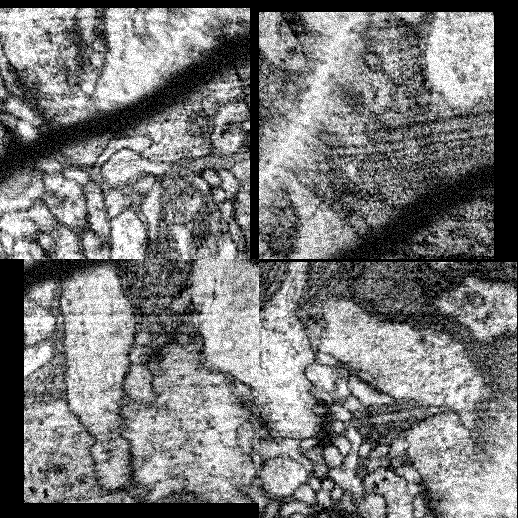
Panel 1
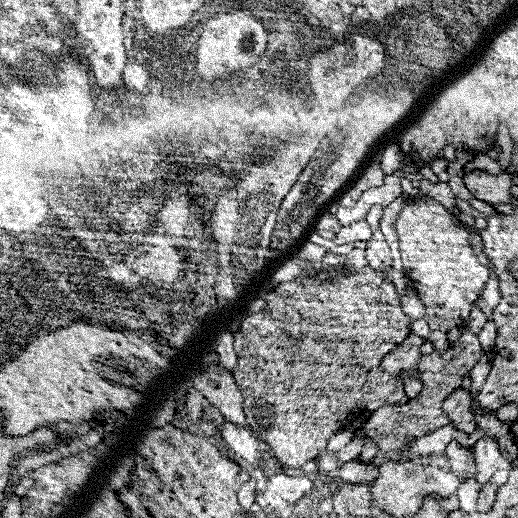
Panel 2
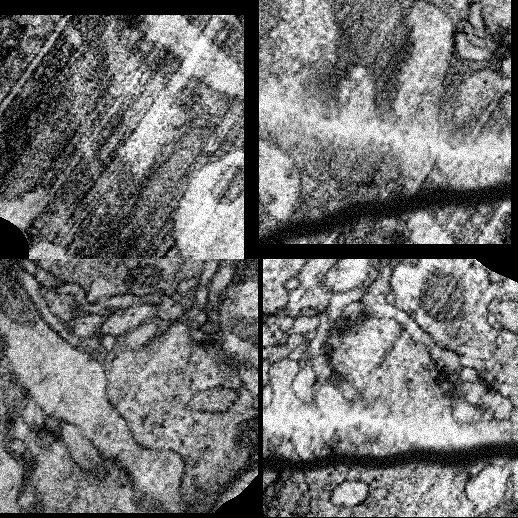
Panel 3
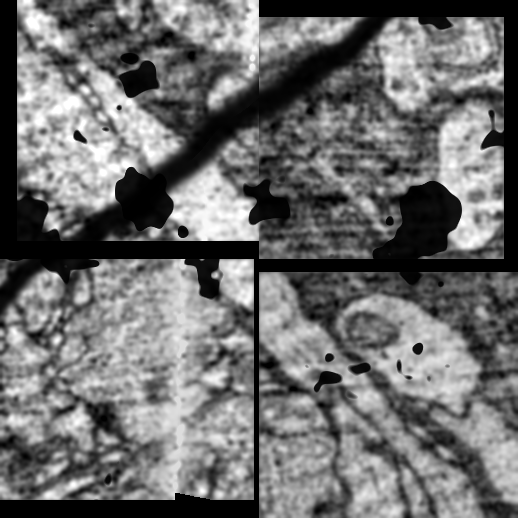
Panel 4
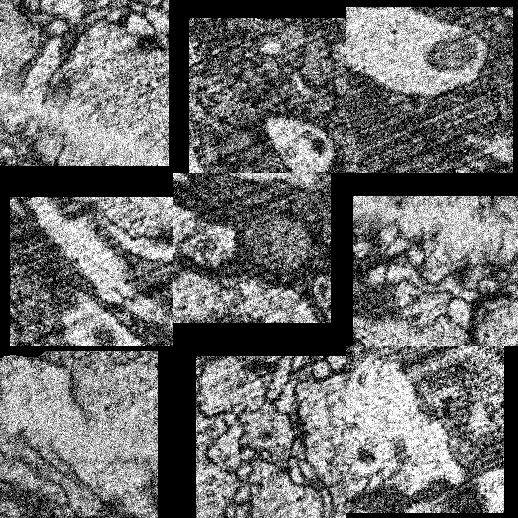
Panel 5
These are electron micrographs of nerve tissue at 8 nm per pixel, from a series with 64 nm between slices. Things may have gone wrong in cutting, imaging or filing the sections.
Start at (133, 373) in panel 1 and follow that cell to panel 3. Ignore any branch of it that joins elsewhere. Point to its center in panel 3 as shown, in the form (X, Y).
(82, 450)

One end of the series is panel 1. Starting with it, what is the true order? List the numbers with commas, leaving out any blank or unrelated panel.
1, 3, 2, 5, 4

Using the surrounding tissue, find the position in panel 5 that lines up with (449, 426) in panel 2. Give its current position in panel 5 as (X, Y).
(267, 376)

